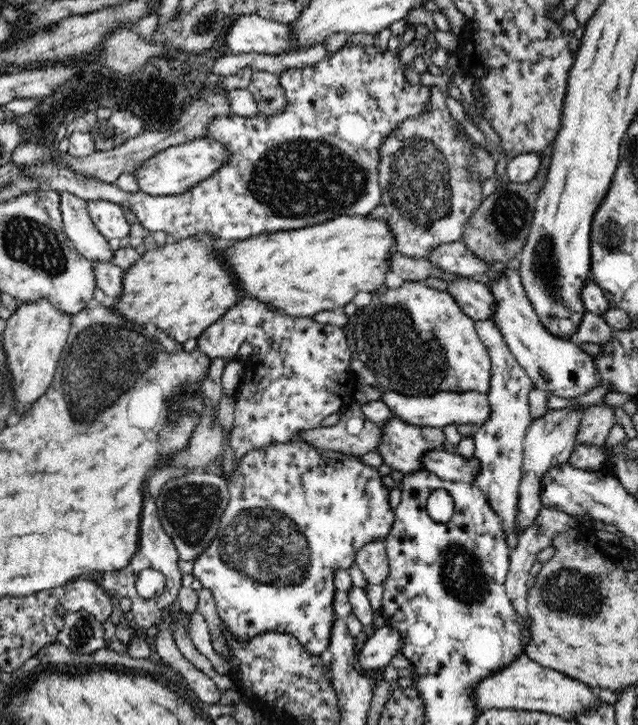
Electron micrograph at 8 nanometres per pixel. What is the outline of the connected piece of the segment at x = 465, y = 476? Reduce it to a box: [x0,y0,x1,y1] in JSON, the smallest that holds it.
[421,449,479,483]

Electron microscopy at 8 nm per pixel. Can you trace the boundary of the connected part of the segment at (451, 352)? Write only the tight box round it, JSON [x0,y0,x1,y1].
[342,281,491,396]

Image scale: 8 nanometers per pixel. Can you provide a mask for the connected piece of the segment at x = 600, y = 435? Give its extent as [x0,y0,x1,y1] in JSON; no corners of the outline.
[576,404,616,446]

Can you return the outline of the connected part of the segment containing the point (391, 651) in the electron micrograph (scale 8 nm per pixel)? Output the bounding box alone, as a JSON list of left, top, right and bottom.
[355,625,403,672]

